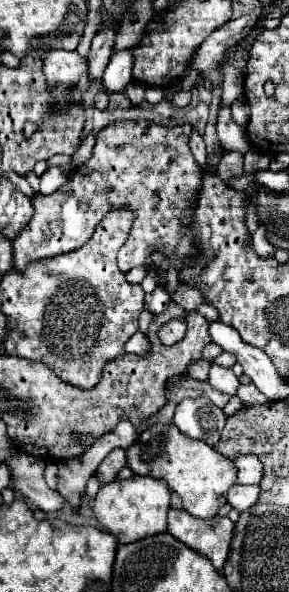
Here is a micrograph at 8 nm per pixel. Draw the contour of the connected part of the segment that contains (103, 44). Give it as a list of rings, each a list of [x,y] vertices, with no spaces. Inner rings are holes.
[[[106,28],[106,30],[96,32],[96,36],[94,36],[94,40],[92,40],[90,54],[88,54],[88,58],[86,58],[90,82],[94,82],[94,80],[100,80],[100,78],[102,78],[104,68],[106,68],[106,64],[108,64],[110,56],[112,56],[114,36],[116,36],[116,30],[114,30],[114,28]]]

